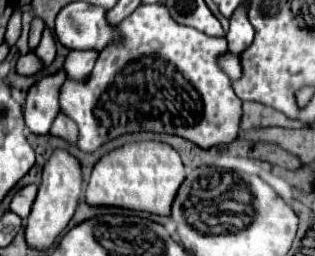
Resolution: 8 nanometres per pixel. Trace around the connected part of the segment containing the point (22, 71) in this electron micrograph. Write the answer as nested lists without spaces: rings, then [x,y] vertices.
[[[26,53],[26,55],[22,55],[22,57],[18,59],[18,63],[16,63],[16,73],[18,73],[18,75],[24,75],[24,77],[30,77],[30,75],[38,73],[40,67],[42,67],[40,59],[38,59],[34,53]]]

